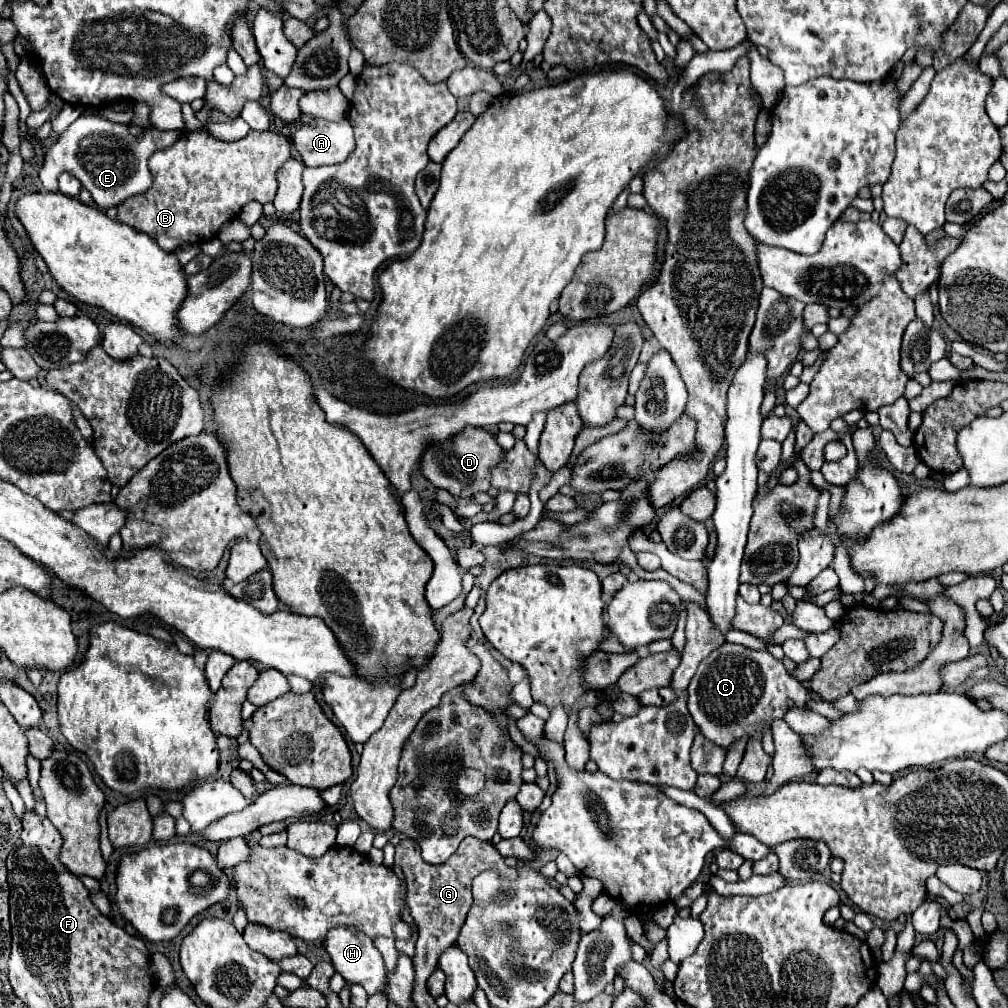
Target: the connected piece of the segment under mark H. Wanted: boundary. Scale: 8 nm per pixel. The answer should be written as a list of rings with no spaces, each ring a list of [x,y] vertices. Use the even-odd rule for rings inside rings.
[[[334,927],[328,931],[328,937],[324,941],[324,947],[332,959],[332,965],[336,971],[350,983],[364,985],[366,993],[372,995],[376,991],[384,991],[386,987],[386,967],[382,961],[380,951],[374,947],[372,939],[358,929],[348,929],[348,927]]]

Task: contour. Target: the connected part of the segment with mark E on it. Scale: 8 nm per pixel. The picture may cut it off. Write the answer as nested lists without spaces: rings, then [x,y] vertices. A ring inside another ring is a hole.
[[[98,115],[78,117],[74,123],[84,123],[84,129],[70,125],[70,129],[58,137],[58,141],[46,151],[40,179],[46,191],[56,191],[58,177],[68,171],[92,193],[92,199],[100,209],[118,207],[124,199],[146,193],[154,183],[148,159],[180,139],[180,131],[158,131],[152,127],[134,135],[126,123],[114,123]]]

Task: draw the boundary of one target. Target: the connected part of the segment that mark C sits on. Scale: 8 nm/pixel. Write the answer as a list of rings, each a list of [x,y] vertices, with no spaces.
[[[724,643],[722,647],[712,651],[710,657],[700,663],[696,677],[692,677],[688,685],[688,711],[694,723],[706,739],[726,749],[742,735],[752,737],[756,731],[766,731],[774,719],[782,719],[790,707],[804,707],[808,699],[812,699],[808,689],[784,669],[782,661],[774,659],[766,649],[752,651],[734,643]]]

